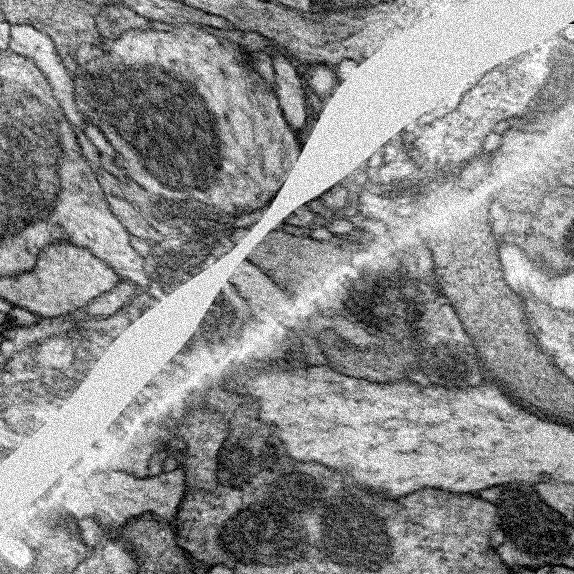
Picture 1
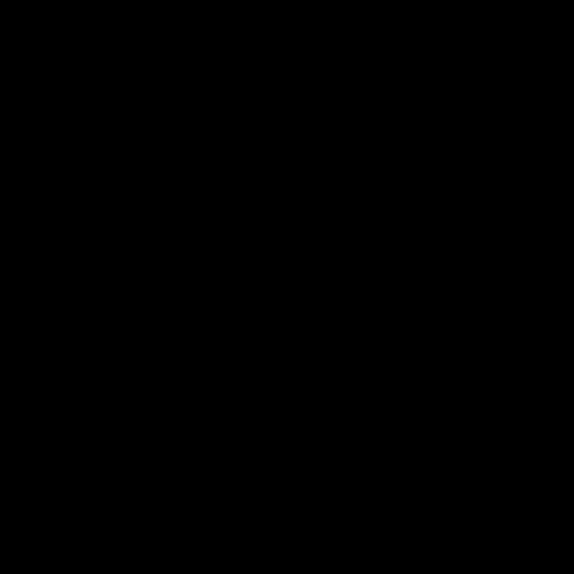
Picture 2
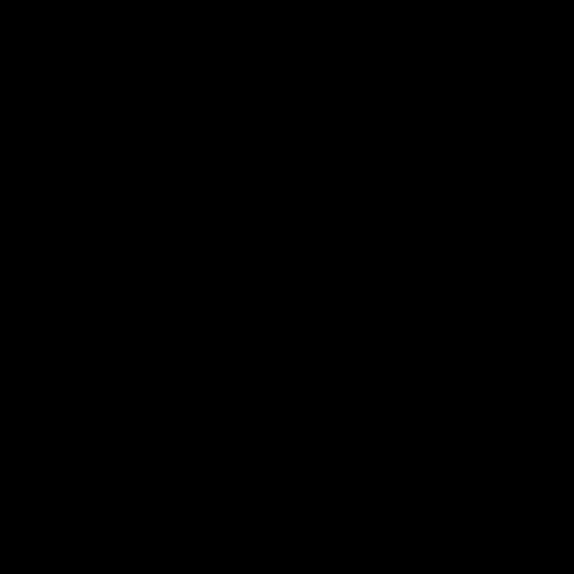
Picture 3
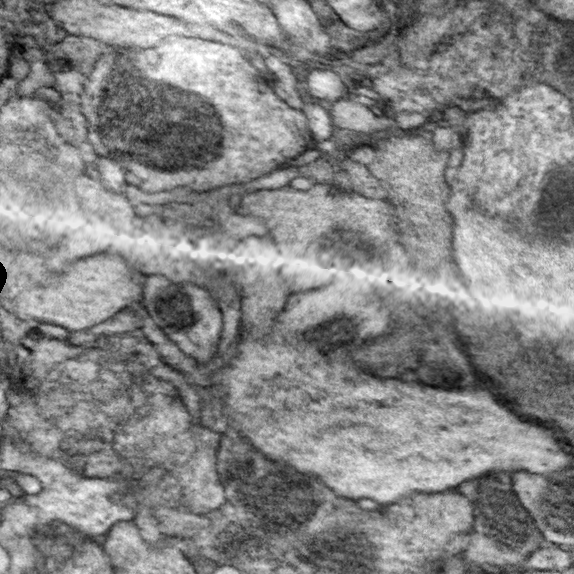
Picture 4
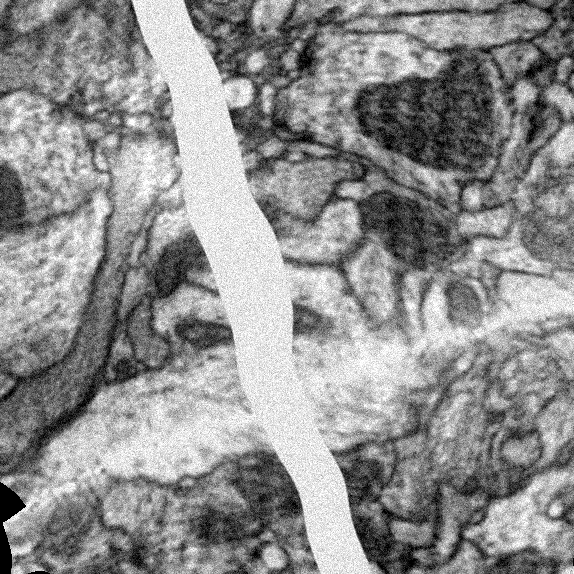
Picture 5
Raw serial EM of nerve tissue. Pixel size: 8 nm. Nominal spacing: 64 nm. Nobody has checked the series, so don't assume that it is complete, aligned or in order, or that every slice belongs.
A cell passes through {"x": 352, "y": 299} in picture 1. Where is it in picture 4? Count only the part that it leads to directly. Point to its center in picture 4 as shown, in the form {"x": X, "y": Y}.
{"x": 355, "y": 232}

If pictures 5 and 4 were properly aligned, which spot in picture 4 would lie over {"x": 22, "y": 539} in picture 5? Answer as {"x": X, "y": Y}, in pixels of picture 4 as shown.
{"x": 554, "y": 527}

